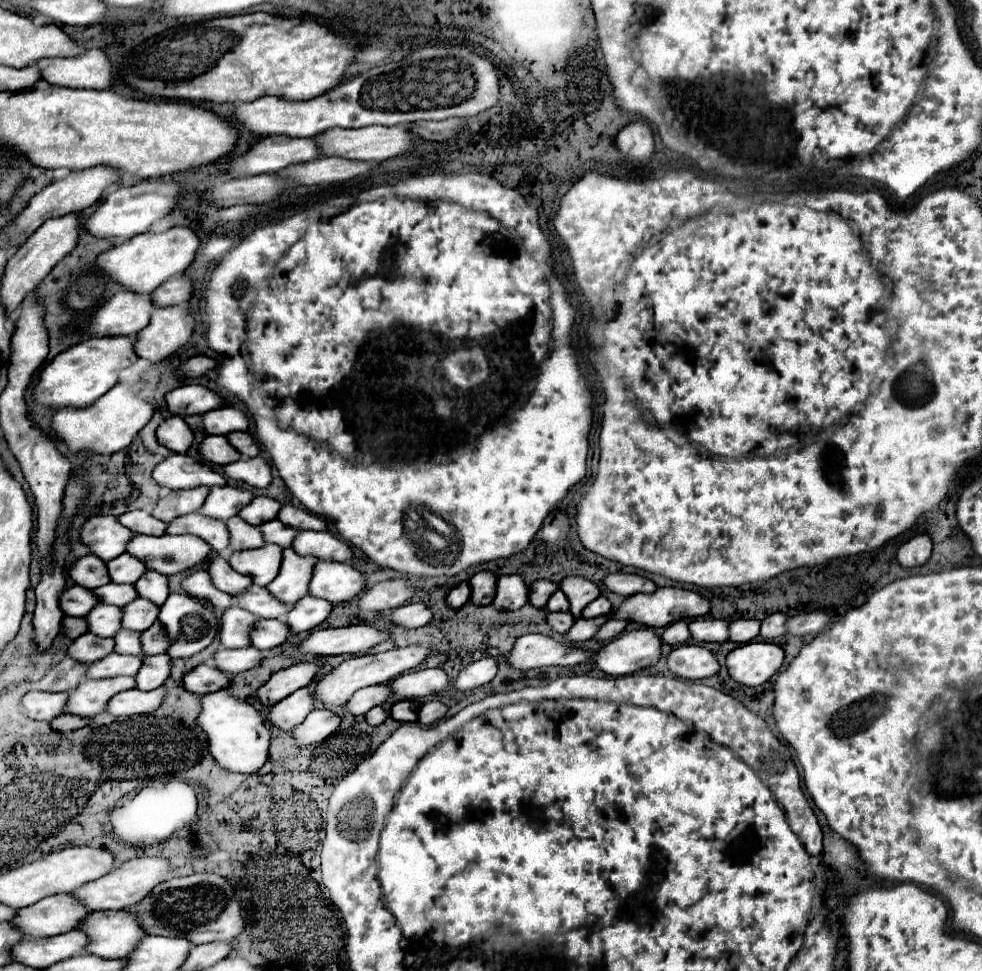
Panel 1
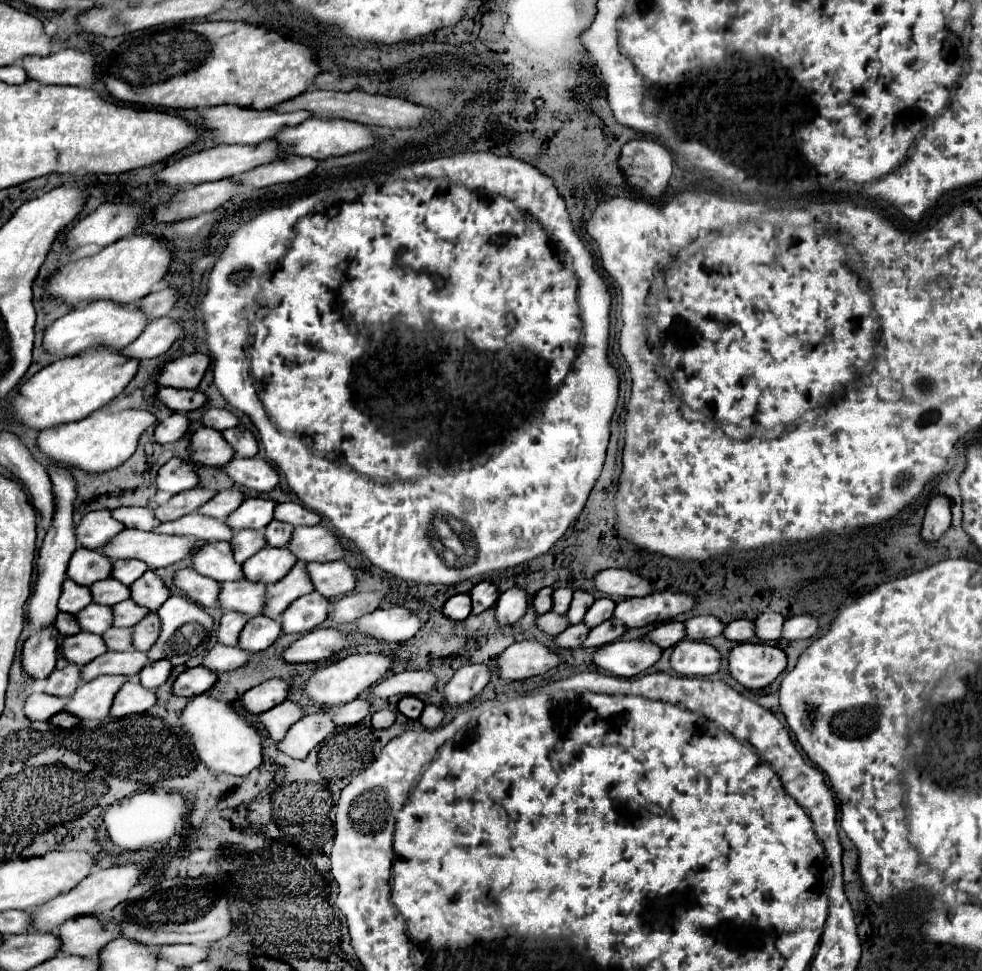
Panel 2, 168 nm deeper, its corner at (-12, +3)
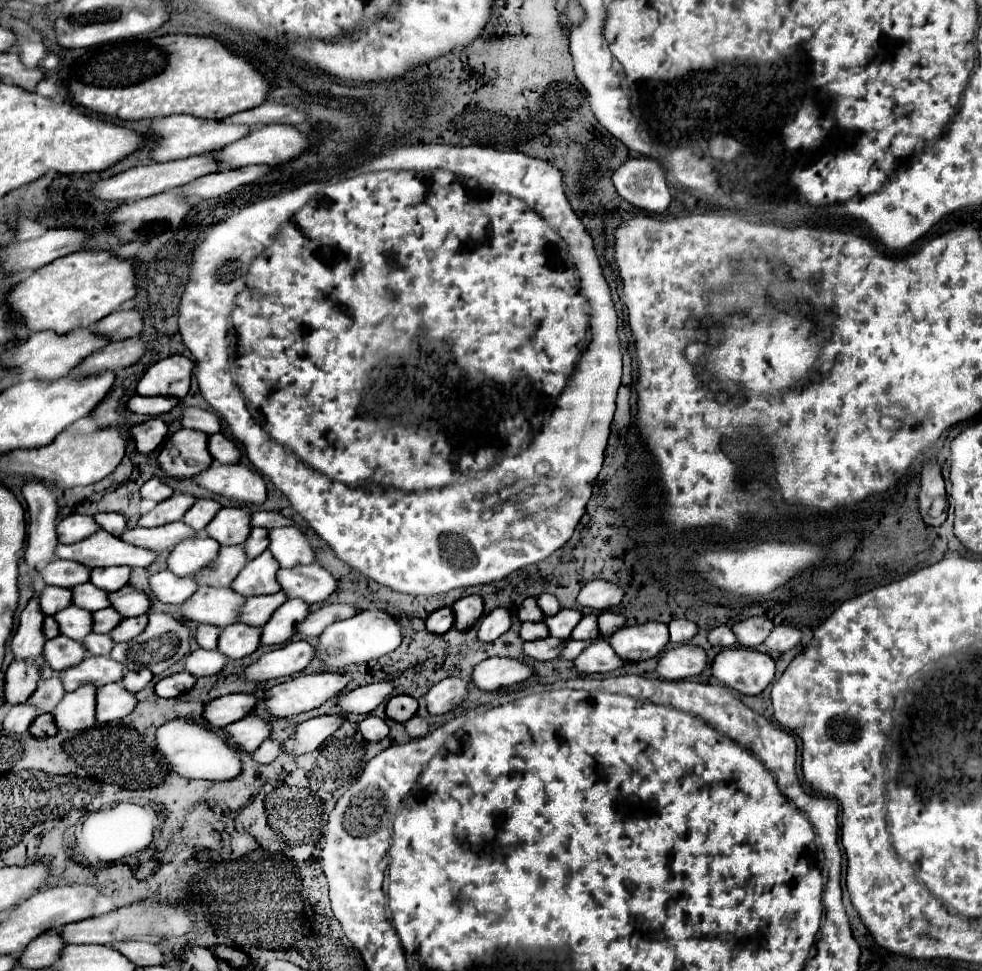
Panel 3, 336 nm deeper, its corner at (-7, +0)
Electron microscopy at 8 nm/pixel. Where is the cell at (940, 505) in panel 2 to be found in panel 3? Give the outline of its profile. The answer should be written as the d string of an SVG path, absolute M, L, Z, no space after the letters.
M925 461L921 469L921 493L919 493L919 511L923 515L923 521L927 525L941 525L947 519L947 513L943 511L939 517L931 517L929 509L935 497L945 497L945 483L941 475L941 467L937 463Z

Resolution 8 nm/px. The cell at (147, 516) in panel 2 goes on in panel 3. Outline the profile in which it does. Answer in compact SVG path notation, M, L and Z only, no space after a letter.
M97 513L93 519L95 519L95 523L99 523L99 527L103 531L107 531L115 537L121 537L121 533L125 529L125 523L127 523L127 519L119 513Z

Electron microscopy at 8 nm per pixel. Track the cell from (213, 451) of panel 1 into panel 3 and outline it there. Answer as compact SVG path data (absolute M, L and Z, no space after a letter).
M179 429L165 441L157 463L169 477L177 479L201 473L213 463L207 449L207 435L191 429Z

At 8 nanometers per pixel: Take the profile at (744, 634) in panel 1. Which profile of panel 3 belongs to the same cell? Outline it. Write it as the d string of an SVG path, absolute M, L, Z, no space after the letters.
M725 625L711 629L711 631L707 633L707 641L709 641L711 645L721 645L721 647L735 647L735 643L737 643L733 631L731 631L729 627L725 627Z

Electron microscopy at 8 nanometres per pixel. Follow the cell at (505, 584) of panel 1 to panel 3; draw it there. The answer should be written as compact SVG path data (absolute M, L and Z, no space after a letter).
M499 607L495 611L491 611L479 625L479 631L477 631L477 637L479 641L483 643L491 643L495 641L497 637L501 637L507 629L511 627L511 615L507 609Z

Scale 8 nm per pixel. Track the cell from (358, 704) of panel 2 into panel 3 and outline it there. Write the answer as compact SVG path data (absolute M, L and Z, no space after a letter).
M321 715L321 717L313 717L299 723L287 743L289 755L301 757L301 755L313 753L315 749L321 747L321 743L327 737L331 737L339 729L341 721L343 721L341 715Z

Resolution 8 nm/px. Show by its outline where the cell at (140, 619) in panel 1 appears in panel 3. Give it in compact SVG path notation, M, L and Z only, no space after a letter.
M101 609L93 613L93 633L109 633L111 629L115 629L115 625L121 621L123 617L113 609Z

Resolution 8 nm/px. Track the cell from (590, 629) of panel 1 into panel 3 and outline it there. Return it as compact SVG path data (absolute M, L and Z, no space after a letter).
M547 637L547 639L537 639L537 641L527 641L523 645L523 655L535 659L535 661L551 661L559 657L559 651L563 649L563 641L555 639L555 637Z

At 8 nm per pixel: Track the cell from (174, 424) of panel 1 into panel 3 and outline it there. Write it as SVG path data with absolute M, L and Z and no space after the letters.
M149 419L145 423L131 427L129 433L131 433L139 453L151 453L163 443L163 439L167 435L167 425L161 419Z

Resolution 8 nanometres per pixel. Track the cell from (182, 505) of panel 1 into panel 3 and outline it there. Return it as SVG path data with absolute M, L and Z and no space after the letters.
M175 493L169 499L161 501L153 511L141 515L137 521L137 527L161 527L161 525L179 521L191 509L193 503L195 503L195 497Z

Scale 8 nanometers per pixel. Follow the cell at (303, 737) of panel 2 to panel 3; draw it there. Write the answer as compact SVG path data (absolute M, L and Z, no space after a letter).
M267 739L267 741L263 741L263 743L261 743L261 747L259 747L259 749L255 749L255 751L251 753L251 757L253 757L253 761L257 761L257 763L265 765L265 763L271 763L271 761L275 761L275 759L277 759L279 749L281 749L281 751L287 751L287 749L285 749L285 743L281 743L281 745L279 745L277 741Z

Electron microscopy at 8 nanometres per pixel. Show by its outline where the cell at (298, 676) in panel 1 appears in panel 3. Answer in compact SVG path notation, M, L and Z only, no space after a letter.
M233 693L233 695L223 695L211 703L205 705L203 717L211 727L225 727L227 723L239 721L245 715L249 715L255 707L257 699L247 693Z

